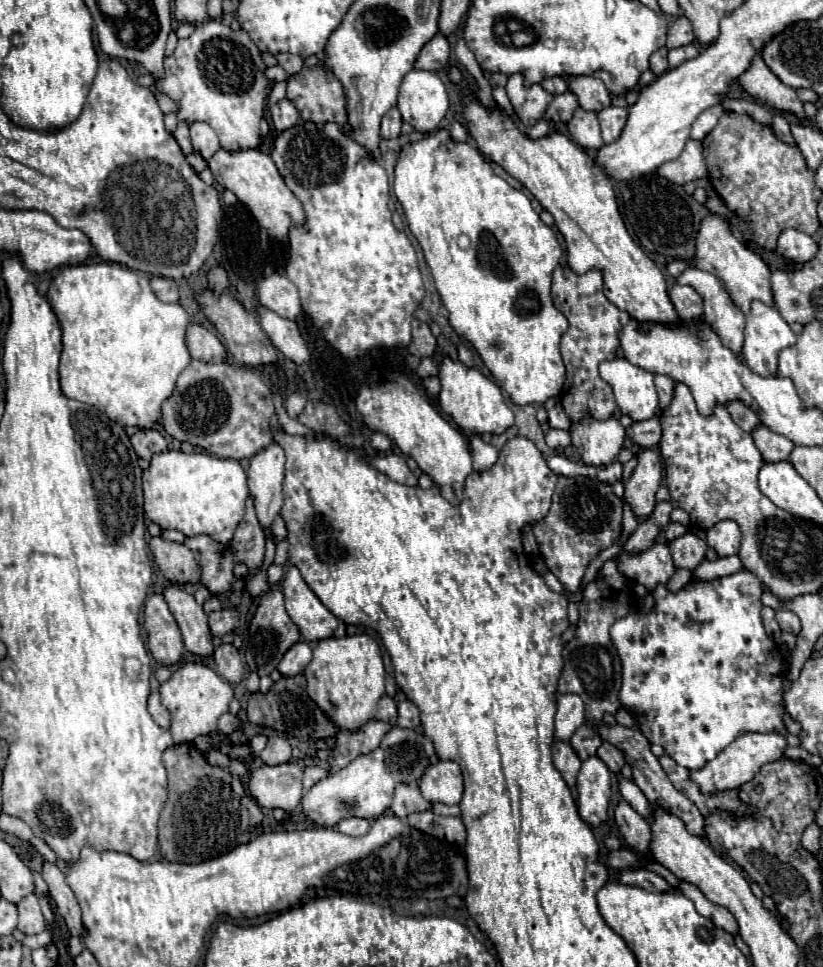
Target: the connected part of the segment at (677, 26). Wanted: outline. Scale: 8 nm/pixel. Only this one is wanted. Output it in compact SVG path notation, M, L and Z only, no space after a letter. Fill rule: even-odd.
M677 17L677 21L669 27L667 31L667 49L675 49L675 47L683 47L695 41L693 29L691 29L691 21L687 17Z

